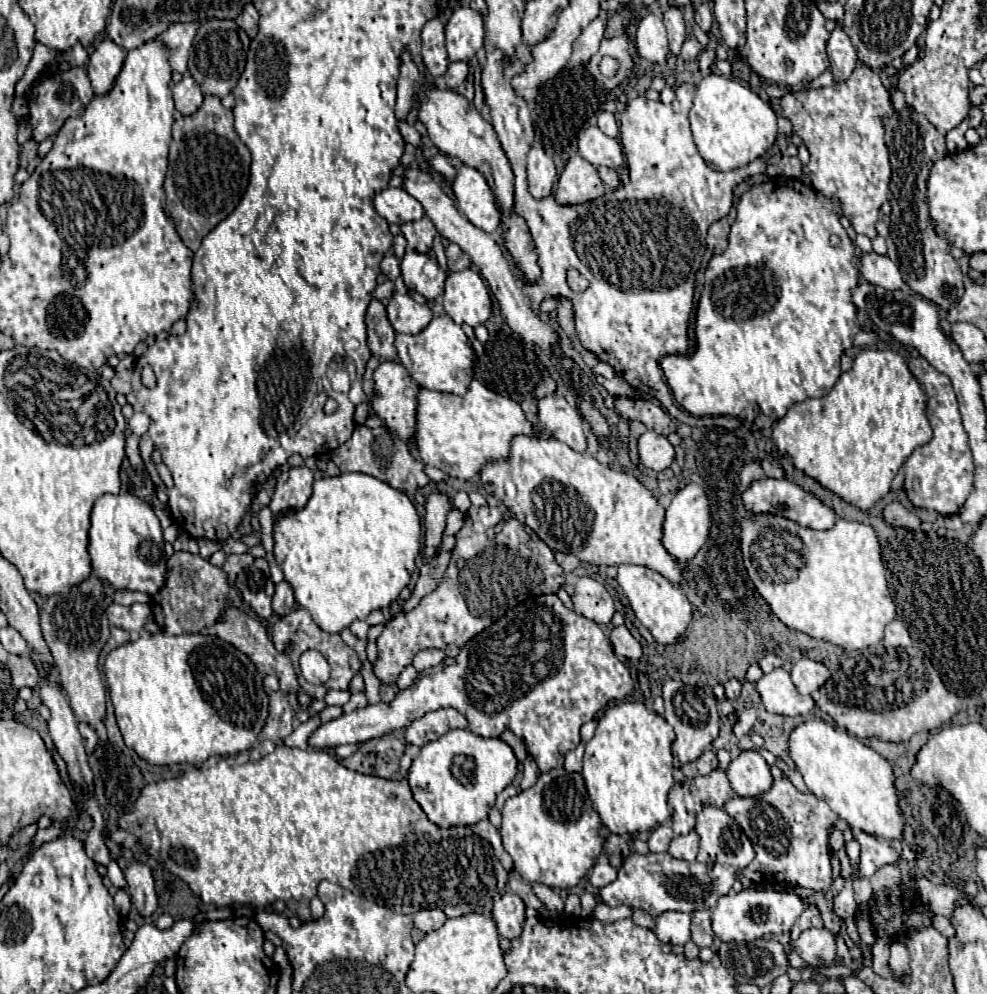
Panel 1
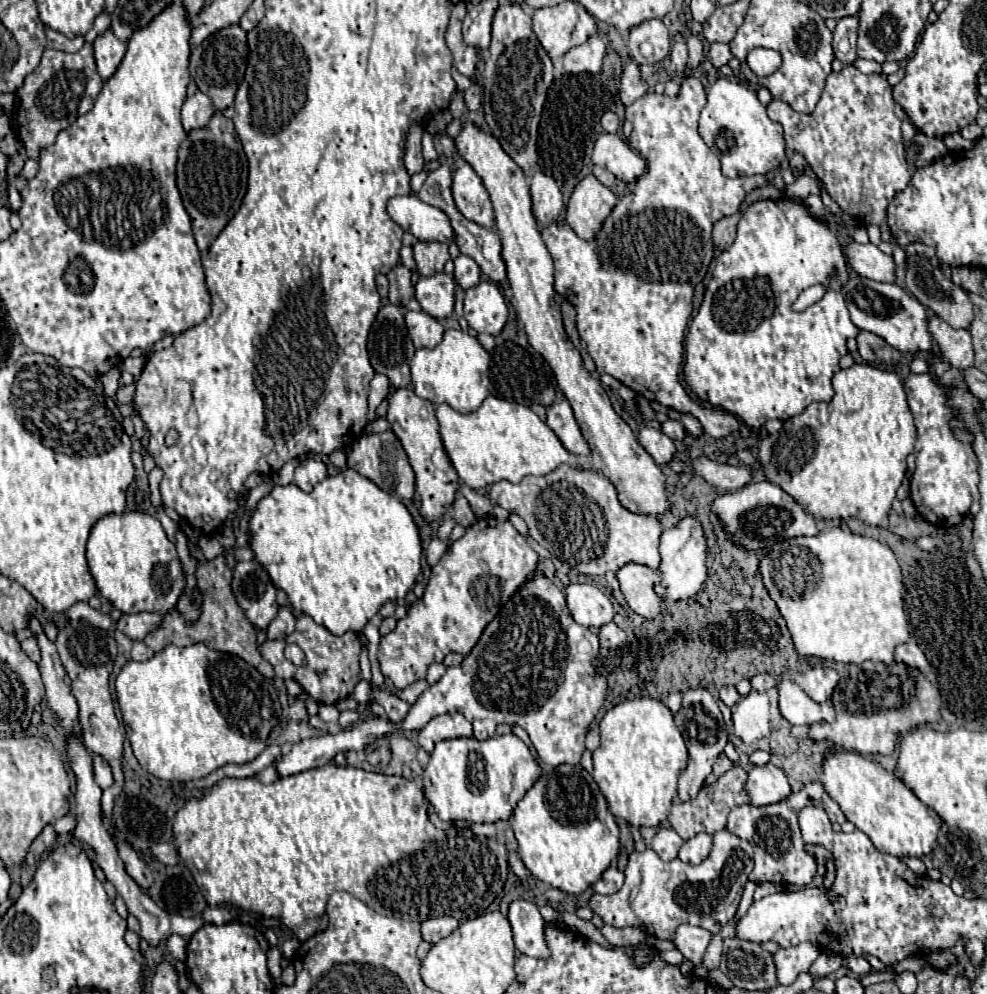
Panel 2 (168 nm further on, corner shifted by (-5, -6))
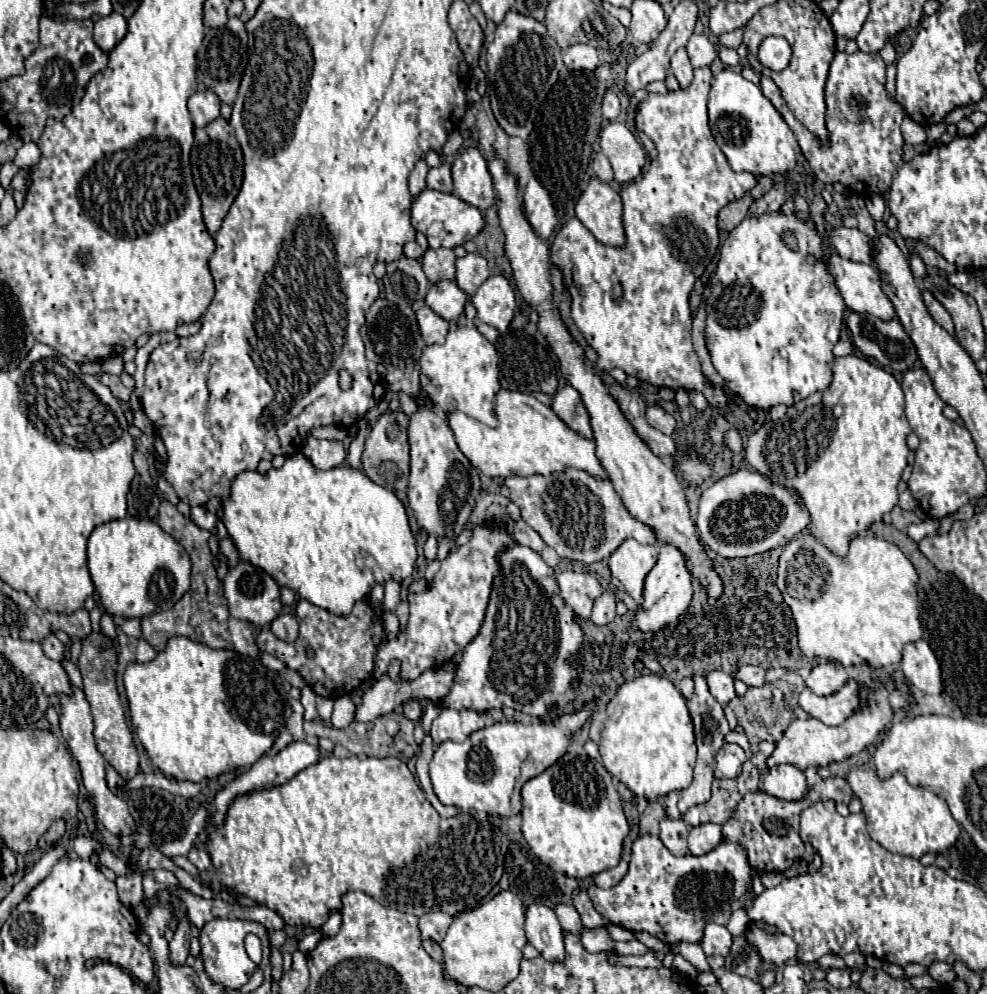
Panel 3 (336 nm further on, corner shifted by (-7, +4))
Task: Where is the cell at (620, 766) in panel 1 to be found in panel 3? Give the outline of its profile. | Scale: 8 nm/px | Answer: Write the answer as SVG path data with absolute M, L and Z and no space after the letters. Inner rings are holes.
M640 676L618 688L606 708L606 722L600 736L604 768L618 778L636 798L654 802L672 790L682 790L692 782L696 744L692 720L684 696L668 678Z

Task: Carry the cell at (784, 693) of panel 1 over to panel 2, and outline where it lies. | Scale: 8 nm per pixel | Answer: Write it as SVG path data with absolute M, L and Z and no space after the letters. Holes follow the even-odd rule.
M782 680L778 684L780 690L780 714L790 724L814 724L814 722L833 722L836 714L831 700L824 703L814 702L806 696L806 692L796 686L792 680Z

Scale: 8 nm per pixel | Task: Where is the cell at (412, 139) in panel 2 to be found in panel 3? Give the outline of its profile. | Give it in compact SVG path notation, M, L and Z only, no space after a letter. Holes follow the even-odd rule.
M422 158L422 160L418 160L416 168L410 172L410 194L412 196L416 196L416 194L420 194L424 190L424 186L426 186L426 174L428 174L428 164Z

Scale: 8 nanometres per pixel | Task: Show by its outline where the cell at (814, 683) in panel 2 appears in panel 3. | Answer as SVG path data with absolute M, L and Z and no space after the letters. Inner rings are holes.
M826 660L812 668L810 676L806 678L806 686L818 696L830 696L840 686L844 686L846 680L848 680L848 674L846 674L844 666L840 662Z

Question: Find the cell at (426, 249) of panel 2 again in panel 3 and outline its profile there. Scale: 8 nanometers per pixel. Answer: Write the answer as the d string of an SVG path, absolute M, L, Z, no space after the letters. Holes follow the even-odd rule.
M428 248L422 256L422 268L428 276L428 280L434 284L442 278L454 278L454 252L450 248Z

